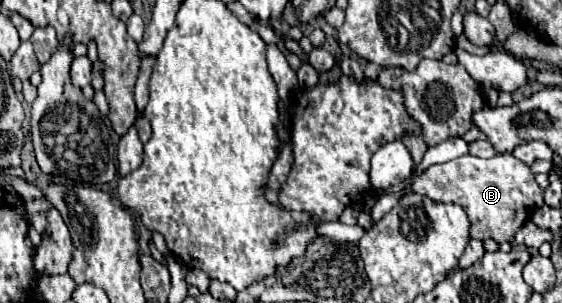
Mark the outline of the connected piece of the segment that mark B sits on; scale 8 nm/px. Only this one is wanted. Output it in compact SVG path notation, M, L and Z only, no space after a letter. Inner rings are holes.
M512 152L496 154L490 160L466 154L466 156L460 156L460 158L444 162L444 164L434 164L412 182L412 190L416 194L432 198L434 202L454 202L454 204L462 206L470 220L470 238L478 238L478 240L492 238L496 242L506 242L506 240L512 242L514 232L532 216L534 208L544 204L544 190L536 184L530 166L522 164L522 160L512 156Z

